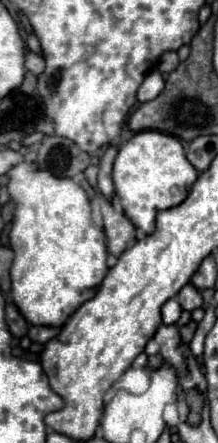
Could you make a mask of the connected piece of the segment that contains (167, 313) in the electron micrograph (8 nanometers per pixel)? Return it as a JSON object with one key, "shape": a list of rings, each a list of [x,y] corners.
{"shape":[[[174,297],[168,299],[162,307],[162,323],[164,325],[174,325],[180,319],[180,313],[182,313],[182,309],[180,309],[178,301]]]}

